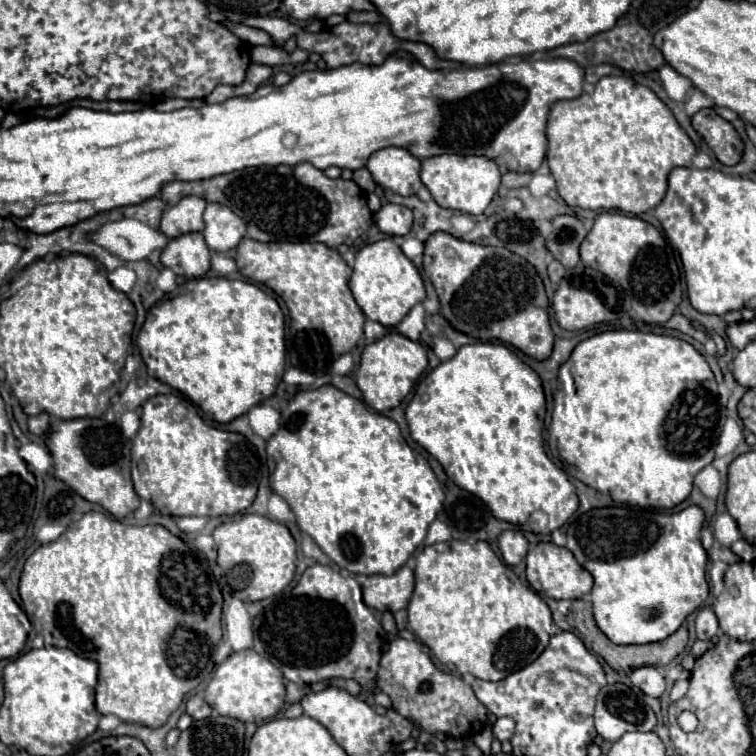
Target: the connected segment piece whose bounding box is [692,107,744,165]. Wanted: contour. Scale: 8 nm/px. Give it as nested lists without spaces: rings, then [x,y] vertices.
[[[712,107],[700,109],[692,117],[692,127],[702,135],[716,159],[724,165],[736,165],[742,157],[742,139],[730,121],[722,119]]]

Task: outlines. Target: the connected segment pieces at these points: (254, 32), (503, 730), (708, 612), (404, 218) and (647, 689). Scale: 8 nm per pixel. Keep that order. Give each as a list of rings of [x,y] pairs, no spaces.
[[[226,21],[224,25],[230,27],[232,33],[236,33],[242,41],[246,41],[250,45],[274,45],[272,37],[268,33],[264,33],[262,29],[254,29],[254,27],[248,27],[248,25],[236,25],[236,23],[230,23],[230,21]]]
[[[500,717],[500,719],[494,723],[494,727],[492,727],[494,737],[496,737],[498,741],[510,739],[512,733],[514,733],[514,725],[516,725],[516,723],[512,721],[512,717]]]
[[[710,607],[700,609],[700,613],[696,617],[696,635],[698,635],[698,639],[704,639],[704,641],[710,641],[718,635],[718,621]]]
[[[386,203],[374,213],[374,223],[382,233],[388,235],[406,235],[412,225],[412,211],[402,205]]]
[[[638,667],[630,673],[630,681],[650,697],[660,697],[666,689],[664,677],[658,667]]]

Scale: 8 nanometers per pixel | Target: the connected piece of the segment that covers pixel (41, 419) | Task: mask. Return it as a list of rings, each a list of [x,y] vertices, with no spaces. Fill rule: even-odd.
[[[40,413],[38,417],[34,415],[34,417],[28,419],[28,429],[30,429],[30,433],[40,435],[40,437],[48,433],[48,425],[50,425],[50,415],[48,415],[48,413]]]

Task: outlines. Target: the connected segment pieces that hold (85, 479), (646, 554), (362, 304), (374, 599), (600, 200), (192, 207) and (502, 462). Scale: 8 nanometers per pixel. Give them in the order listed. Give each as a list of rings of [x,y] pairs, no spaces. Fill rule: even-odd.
[[[104,419],[52,421],[46,445],[54,459],[54,475],[86,501],[102,505],[116,519],[136,511],[140,499],[130,479],[130,439]]]
[[[612,505],[602,509],[590,509],[570,521],[566,529],[566,547],[574,553],[576,561],[588,569],[594,577],[592,607],[594,619],[600,631],[616,645],[632,643],[656,643],[670,637],[684,619],[696,611],[708,597],[706,581],[706,551],[700,543],[700,529],[704,523],[704,511],[696,505],[682,509],[680,513],[658,513],[642,507]]]
[[[380,239],[356,252],[350,289],[364,315],[386,327],[400,323],[402,317],[426,297],[424,283],[418,269],[392,239]]]
[[[408,567],[394,575],[370,575],[362,585],[363,601],[378,611],[396,613],[404,609],[414,591],[414,573]]]
[[[608,75],[608,77],[602,77],[598,83],[596,83],[596,89],[594,93],[582,93],[580,97],[576,99],[570,99],[570,101],[556,101],[550,109],[550,117],[548,117],[548,153],[546,153],[546,161],[550,165],[550,171],[558,183],[558,193],[560,197],[570,205],[570,207],[582,207],[582,209],[608,209],[608,211],[622,211],[622,213],[632,213],[632,215],[640,215],[640,213],[646,213],[650,209],[654,209],[662,199],[664,199],[664,193],[668,189],[668,173],[674,169],[674,167],[690,167],[692,165],[692,157],[696,153],[696,147],[692,143],[692,139],[686,135],[686,131],[678,125],[678,121],[674,119],[672,111],[656,97],[654,91],[650,91],[648,87],[644,85],[636,85],[630,77],[624,77],[624,75]]]
[[[194,195],[184,197],[176,205],[170,205],[162,213],[160,221],[160,231],[168,237],[174,239],[184,233],[192,231],[204,231],[204,219],[202,213],[206,209],[206,201]]]
[[[474,343],[464,345],[458,353],[432,369],[414,391],[406,407],[406,421],[410,435],[432,457],[440,461],[446,475],[464,491],[480,497],[496,519],[524,527],[530,513],[544,511],[548,515],[546,533],[562,527],[578,509],[578,495],[566,473],[556,467],[542,443],[542,427],[546,415],[546,401],[538,373],[528,367],[518,355],[504,345]]]

